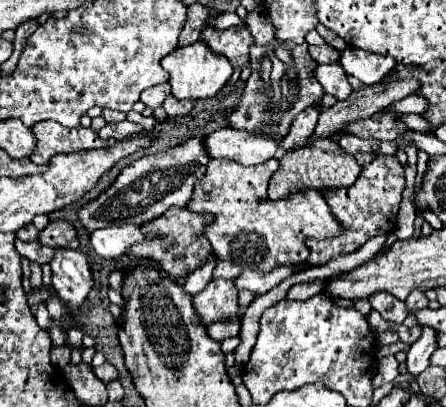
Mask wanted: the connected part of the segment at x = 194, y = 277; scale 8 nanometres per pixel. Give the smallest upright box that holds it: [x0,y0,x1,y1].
[184,255,216,297]

